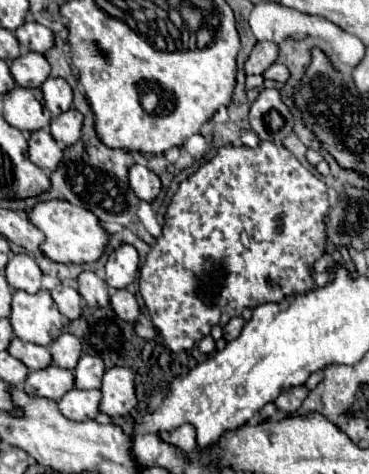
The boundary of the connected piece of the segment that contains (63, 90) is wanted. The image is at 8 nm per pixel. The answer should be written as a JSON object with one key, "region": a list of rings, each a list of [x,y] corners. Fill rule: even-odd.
{"region":[[[62,77],[46,79],[46,83],[42,85],[42,93],[46,99],[46,107],[52,115],[60,115],[62,111],[68,111],[72,107],[72,87]]]}

